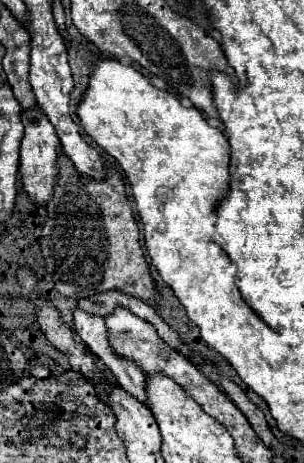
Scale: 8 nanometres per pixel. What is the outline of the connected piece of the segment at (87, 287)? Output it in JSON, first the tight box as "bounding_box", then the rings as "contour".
{"bounding_box":[41,155,159,305],"contour":[[[65,155],[59,159],[59,183],[55,187],[53,199],[47,205],[47,221],[41,233],[41,253],[45,257],[45,269],[53,277],[53,291],[69,297],[83,299],[97,293],[105,293],[117,289],[131,297],[143,299],[145,303],[155,305],[153,301],[159,297],[155,281],[149,271],[149,263],[145,261],[141,243],[139,243],[139,227],[135,221],[135,213],[129,207],[125,185],[115,169],[107,171],[103,181],[95,181],[91,177],[83,177],[75,171],[73,163],[67,161]]]}

